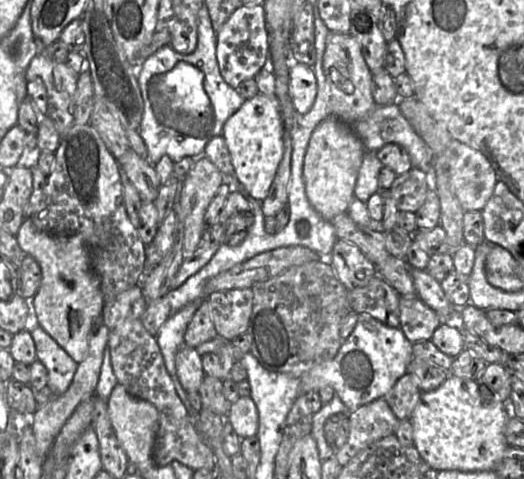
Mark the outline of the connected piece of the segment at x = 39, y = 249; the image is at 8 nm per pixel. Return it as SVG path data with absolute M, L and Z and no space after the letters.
M25 218L16 234L17 242L25 253L32 256L41 268L41 283L31 299L32 323L41 326L77 363L82 362L89 349L89 336L96 321L101 320L104 305L97 275L92 269L93 248L83 243L80 237L52 236L39 230L30 218Z

